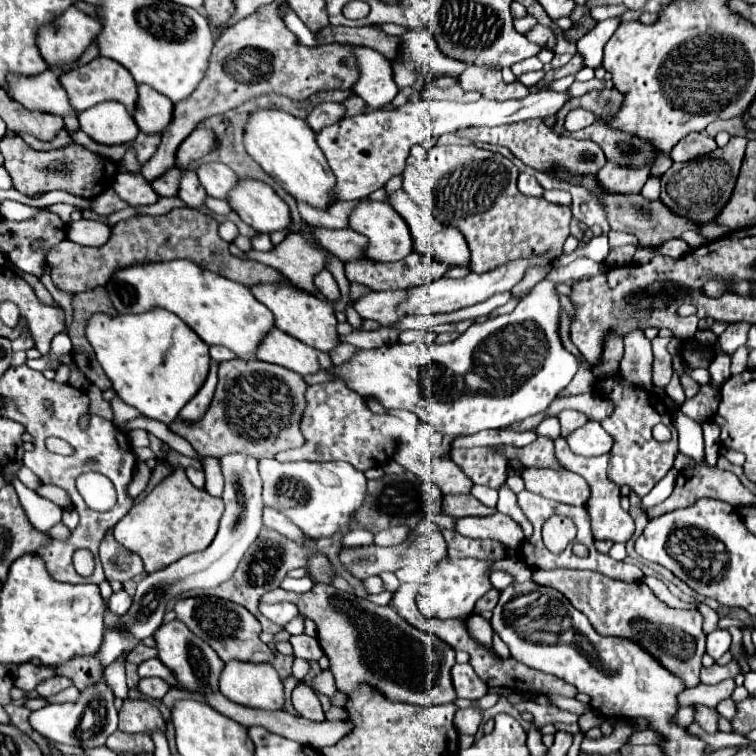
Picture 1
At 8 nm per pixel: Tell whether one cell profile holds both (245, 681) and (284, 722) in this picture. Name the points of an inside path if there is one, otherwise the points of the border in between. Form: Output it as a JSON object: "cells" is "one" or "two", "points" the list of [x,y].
{"cells":"two","points":[[219,692],[232,703],[250,708],[251,710],[262,710],[265,712],[283,710]]}

